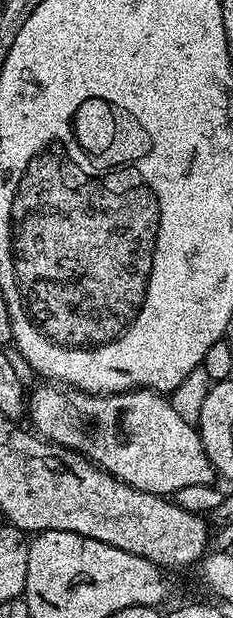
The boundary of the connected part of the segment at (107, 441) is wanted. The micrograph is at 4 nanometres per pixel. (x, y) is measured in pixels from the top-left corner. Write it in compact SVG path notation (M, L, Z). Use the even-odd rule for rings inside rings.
M59 384L39 385L43 386L35 391L32 389L29 394L29 418L31 414L30 425L34 433L90 458L94 465L119 478L126 486L150 494L174 496L181 488L189 488L189 484L212 484L216 481L215 469L199 438L198 429L181 420L177 408L173 408L164 395L146 388L125 390L121 394L86 394L83 390L72 390Z

